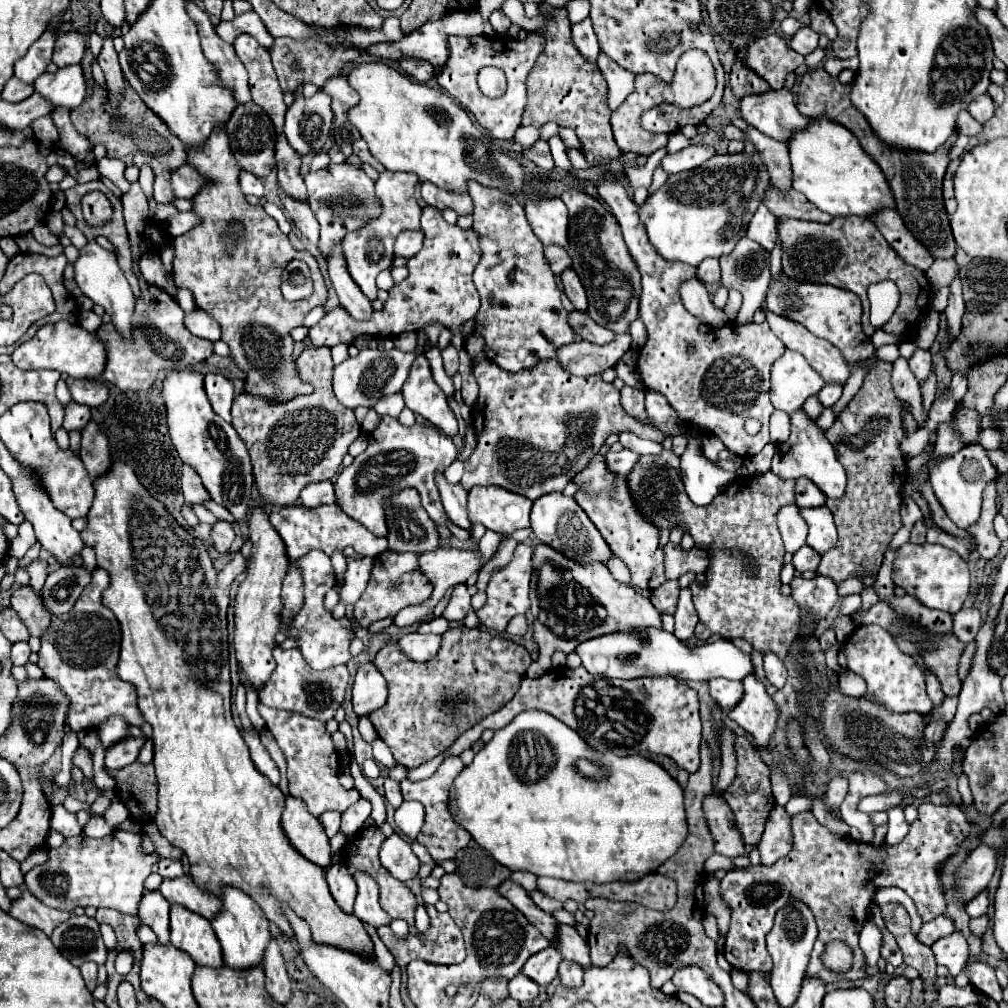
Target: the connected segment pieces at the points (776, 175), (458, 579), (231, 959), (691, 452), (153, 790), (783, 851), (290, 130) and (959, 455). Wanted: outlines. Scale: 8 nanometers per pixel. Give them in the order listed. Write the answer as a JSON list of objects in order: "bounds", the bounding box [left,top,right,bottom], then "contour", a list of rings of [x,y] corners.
[{"bounds":[745,127,791,191],"contour":[[[747,127],[745,133],[747,133],[747,139],[753,141],[755,149],[761,153],[761,159],[771,173],[771,183],[775,183],[779,191],[789,191],[791,189],[791,161],[787,155],[787,145],[763,135],[755,127]]]},{"bounds":[419,549,479,603],"contour":[[[435,549],[419,555],[419,571],[433,583],[433,603],[437,603],[445,591],[457,583],[465,583],[471,573],[479,569],[479,551],[459,549]]]},{"bounds":[211,887,271,971],"contour":[[[225,887],[221,901],[223,901],[223,911],[211,921],[211,925],[223,947],[223,963],[231,969],[241,969],[241,971],[259,967],[263,963],[267,943],[271,941],[267,917],[263,915],[261,907],[239,889]]]},{"bounds":[681,435,735,505],"contour":[[[691,435],[687,451],[681,457],[681,477],[685,493],[695,505],[709,505],[715,495],[725,489],[735,475],[723,471],[701,453],[701,437]]]},{"bounds":[105,761,157,823],"contour":[[[139,761],[123,769],[105,769],[115,779],[115,789],[135,823],[151,823],[157,811],[157,779],[153,765]]]},{"bounds":[757,807,791,865],"contour":[[[773,807],[757,847],[761,853],[761,865],[773,865],[791,851],[791,815],[787,815],[783,807]]]},{"bounds":[285,91,331,155],"contour":[[[317,91],[313,97],[295,97],[285,115],[285,137],[299,155],[319,153],[331,131],[331,97]]]},{"bounds":[906,445,997,529],"contour":[[[967,445],[967,447],[963,447],[963,451],[957,451],[955,455],[949,455],[947,459],[931,459],[931,455],[933,455],[933,451],[927,451],[927,453],[921,453],[917,457],[908,459],[906,461],[908,474],[916,476],[919,468],[927,465],[935,495],[937,495],[939,503],[943,505],[943,509],[947,511],[949,519],[961,529],[971,527],[973,523],[977,523],[979,513],[981,513],[983,487],[987,485],[987,481],[997,479],[997,469],[987,459],[985,449],[979,445]]]}]

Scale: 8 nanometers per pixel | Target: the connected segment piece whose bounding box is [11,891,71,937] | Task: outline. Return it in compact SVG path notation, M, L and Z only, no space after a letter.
M29 891L23 893L21 899L13 901L11 905L11 915L15 919L19 919L21 923L29 925L29 927L35 927L35 929L41 929L47 937L51 937L53 929L67 921L71 917L71 913L65 913L65 911L59 911L59 909L51 909L47 905L43 905L39 899L35 899Z

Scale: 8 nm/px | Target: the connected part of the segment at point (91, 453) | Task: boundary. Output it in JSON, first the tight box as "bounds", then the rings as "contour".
{"bounds":[79,421,111,479],"contour":[[[89,421],[81,429],[79,457],[85,463],[91,479],[103,475],[107,471],[107,467],[111,465],[111,453],[109,453],[107,437],[99,431],[99,427],[97,427],[95,421]]]}

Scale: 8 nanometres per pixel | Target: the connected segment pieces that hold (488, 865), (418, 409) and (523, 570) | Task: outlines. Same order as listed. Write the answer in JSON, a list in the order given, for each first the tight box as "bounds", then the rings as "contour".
[{"bounds":[455,841,511,887],"contour":[[[471,841],[455,857],[457,873],[467,887],[499,887],[509,879],[511,871],[499,865],[485,849]]]},{"bounds":[403,355,457,435],"contour":[[[417,355],[415,363],[411,365],[407,383],[403,385],[403,399],[405,405],[441,429],[445,435],[457,435],[457,417],[447,405],[447,397],[441,387],[433,381],[429,363],[425,355]]]},{"bounds":[477,543,533,633],"contour":[[[519,543],[515,549],[515,555],[511,559],[511,563],[507,563],[505,567],[497,569],[487,585],[487,603],[477,611],[481,623],[497,633],[503,633],[509,625],[509,621],[515,615],[525,615],[529,611],[529,581],[531,581],[531,573],[533,573],[533,547]]]}]

